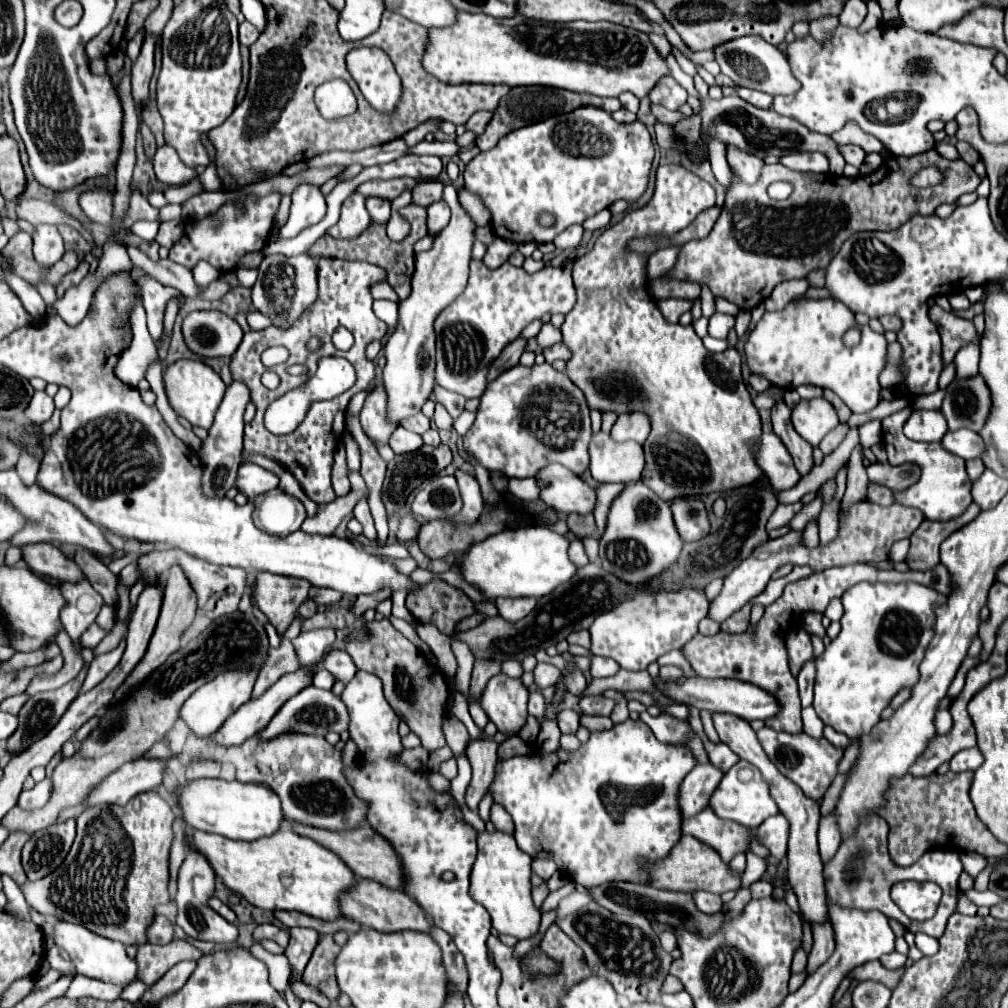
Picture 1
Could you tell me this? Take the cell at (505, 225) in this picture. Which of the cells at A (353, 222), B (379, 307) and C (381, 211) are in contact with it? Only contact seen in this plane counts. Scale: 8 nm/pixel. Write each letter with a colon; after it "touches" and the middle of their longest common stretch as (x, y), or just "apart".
A: apart
B: apart
C: apart

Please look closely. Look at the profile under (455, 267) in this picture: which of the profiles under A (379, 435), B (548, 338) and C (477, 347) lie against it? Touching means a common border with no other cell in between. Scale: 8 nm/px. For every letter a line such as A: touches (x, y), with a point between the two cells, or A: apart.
A: touches (387, 406)
B: apart
C: touches (438, 315)

